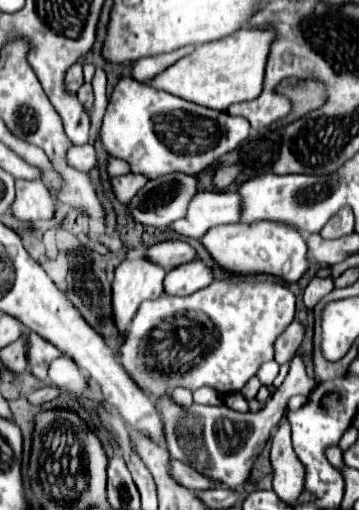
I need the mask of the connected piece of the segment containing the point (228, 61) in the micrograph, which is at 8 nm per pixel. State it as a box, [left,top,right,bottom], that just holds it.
[142,28,276,112]

